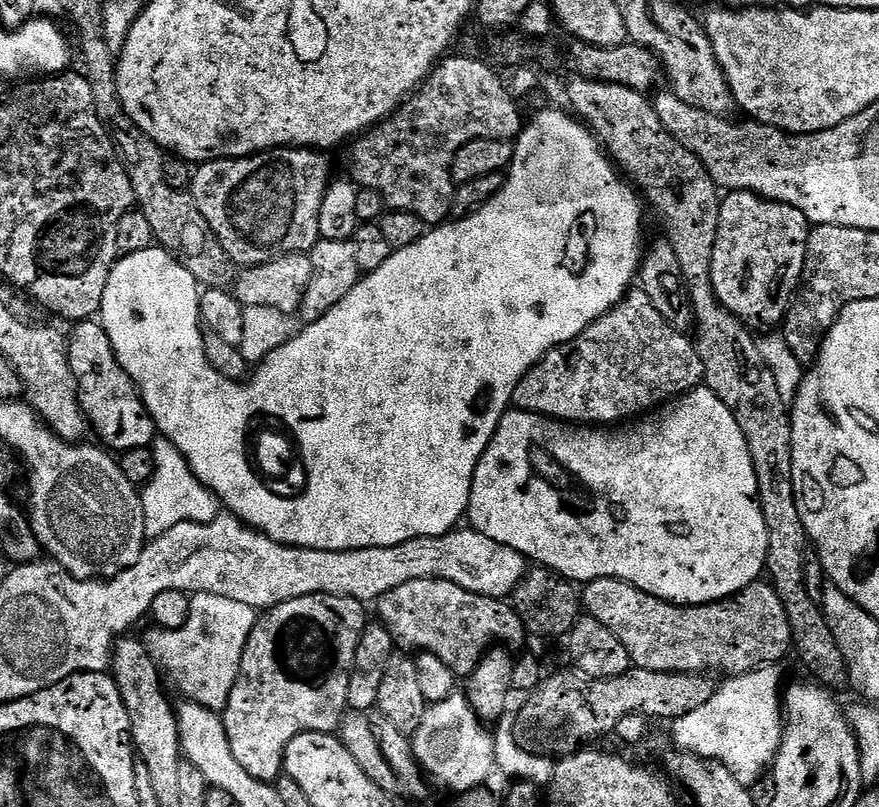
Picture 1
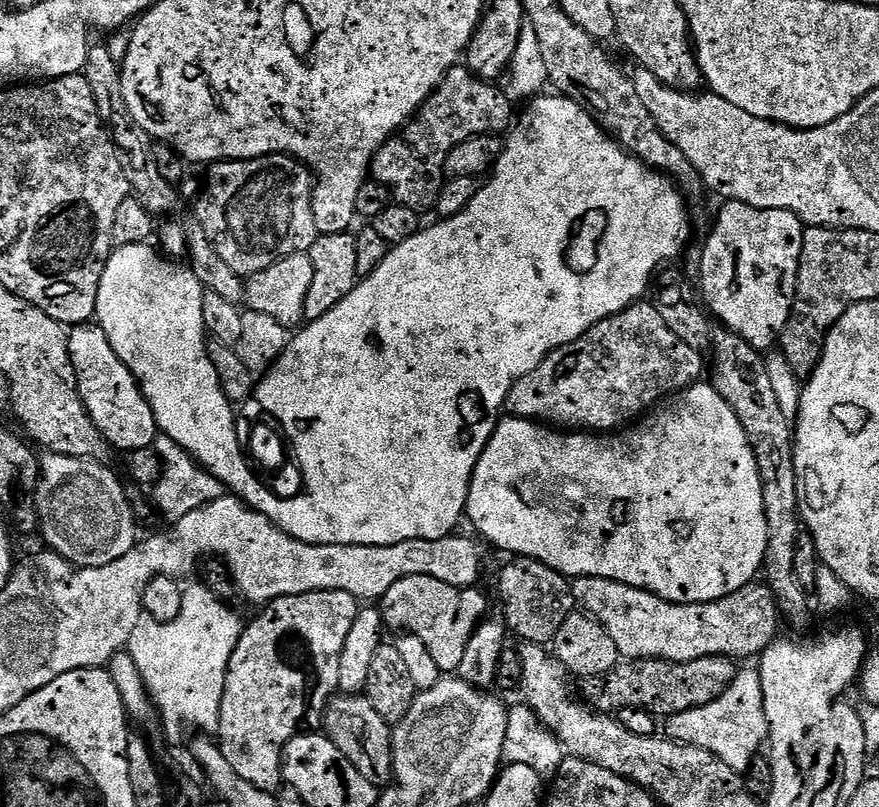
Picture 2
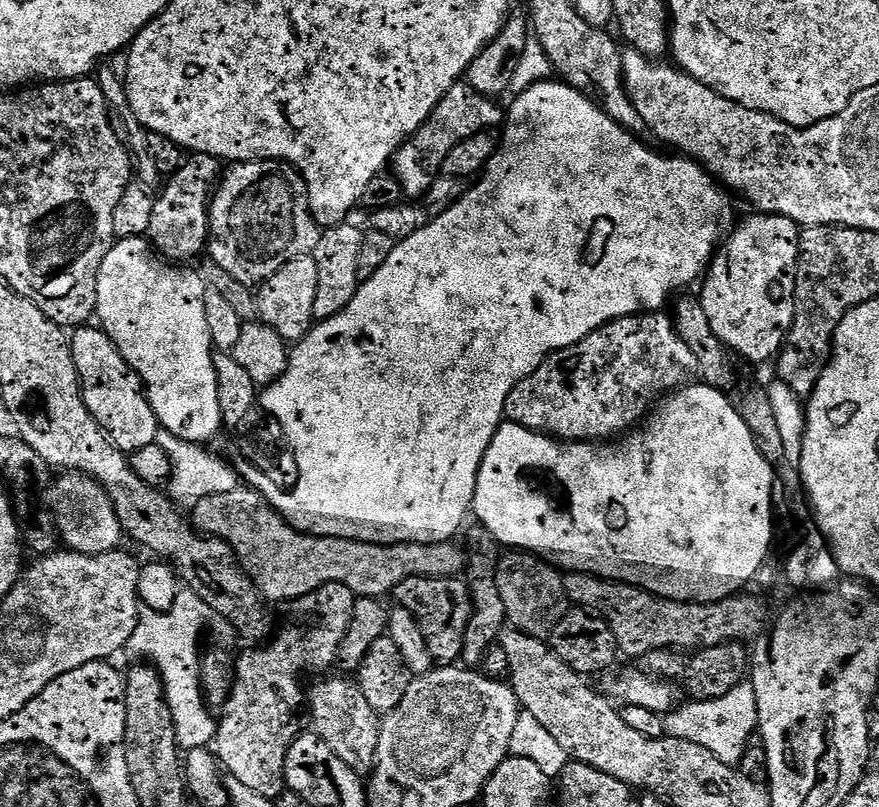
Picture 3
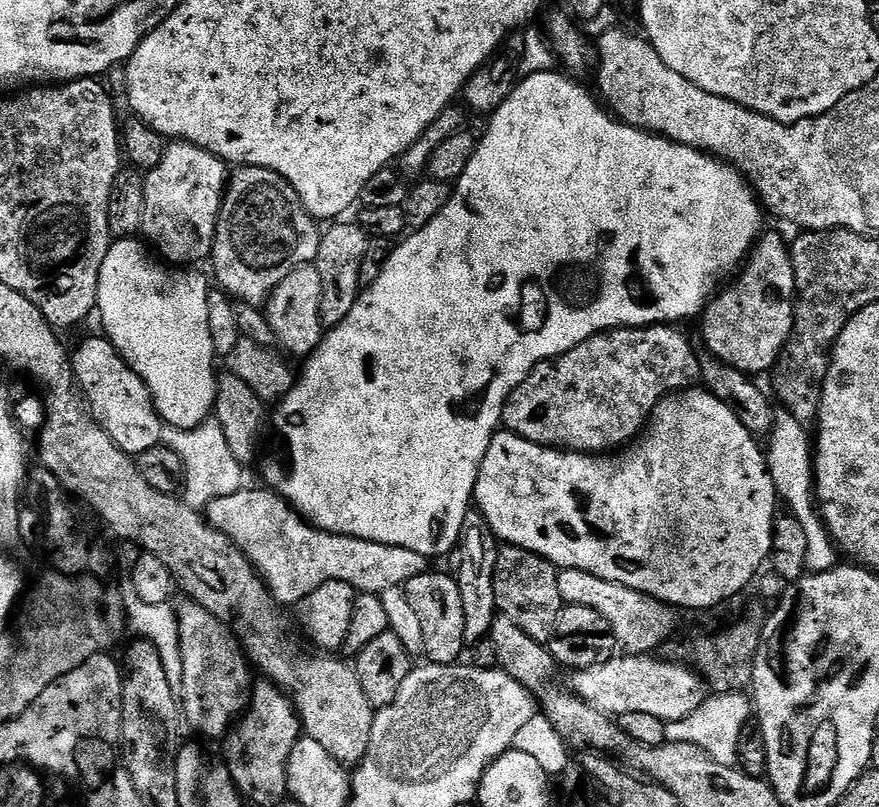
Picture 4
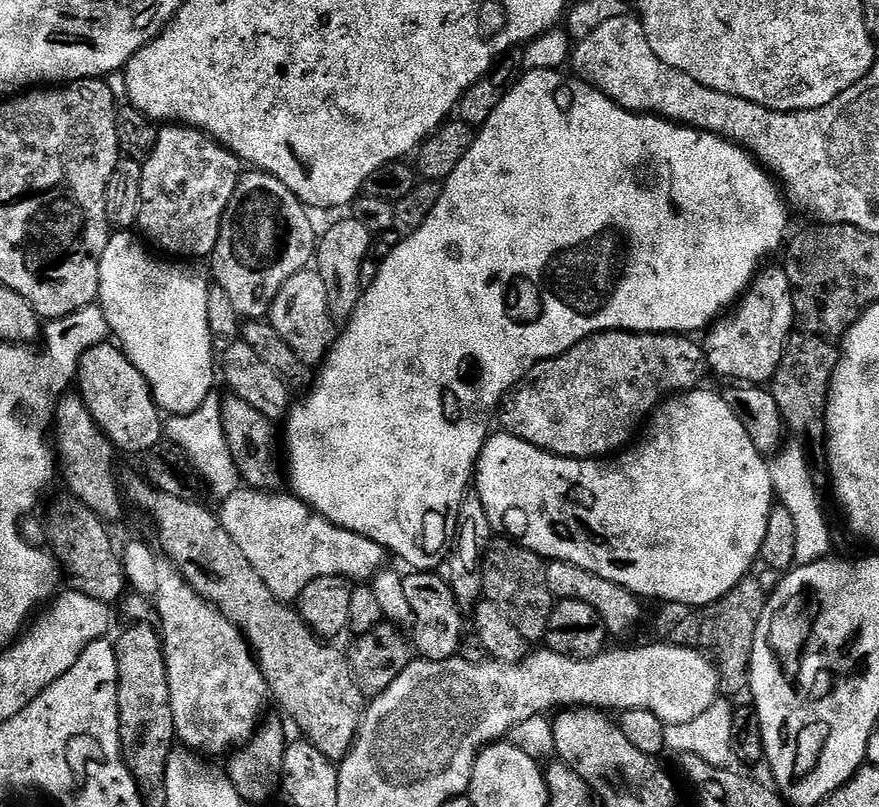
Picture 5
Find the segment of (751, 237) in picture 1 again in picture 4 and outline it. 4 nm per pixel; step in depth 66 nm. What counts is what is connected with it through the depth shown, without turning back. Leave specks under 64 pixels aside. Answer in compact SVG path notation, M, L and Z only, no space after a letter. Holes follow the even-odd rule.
M765 231L760 239L752 245L752 251L748 253L735 280L736 285L726 289L724 293L721 291L719 295L709 300L702 313L704 344L708 347L705 349L711 355L717 356L719 360L734 366L740 372L749 374L771 373L776 366L776 360L779 358L781 350L784 349L786 342L792 336L792 313L794 311L796 283L794 282L794 266L792 265L789 241L787 239L784 241L776 232Z

